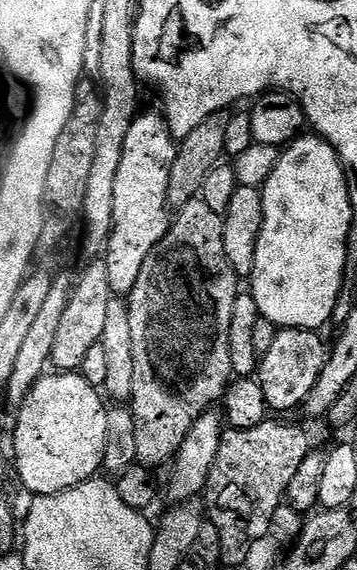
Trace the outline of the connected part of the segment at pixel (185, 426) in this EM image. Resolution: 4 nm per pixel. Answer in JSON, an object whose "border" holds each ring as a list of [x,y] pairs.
{"border":[[[196,200],[185,204],[183,209],[178,211],[177,217],[172,221],[167,230],[167,235],[149,252],[149,260],[145,260],[141,268],[141,276],[137,276],[137,284],[133,292],[129,295],[127,307],[129,308],[129,324],[133,328],[133,392],[129,409],[131,415],[135,417],[137,424],[137,463],[148,468],[163,468],[174,459],[175,454],[181,448],[181,440],[193,428],[195,421],[208,413],[214,404],[222,403],[223,396],[227,392],[228,386],[233,381],[231,372],[231,361],[229,360],[229,324],[233,320],[233,304],[241,292],[241,280],[233,272],[229,260],[225,260],[225,236],[223,235],[223,215],[213,212],[209,204],[202,200]]]}

